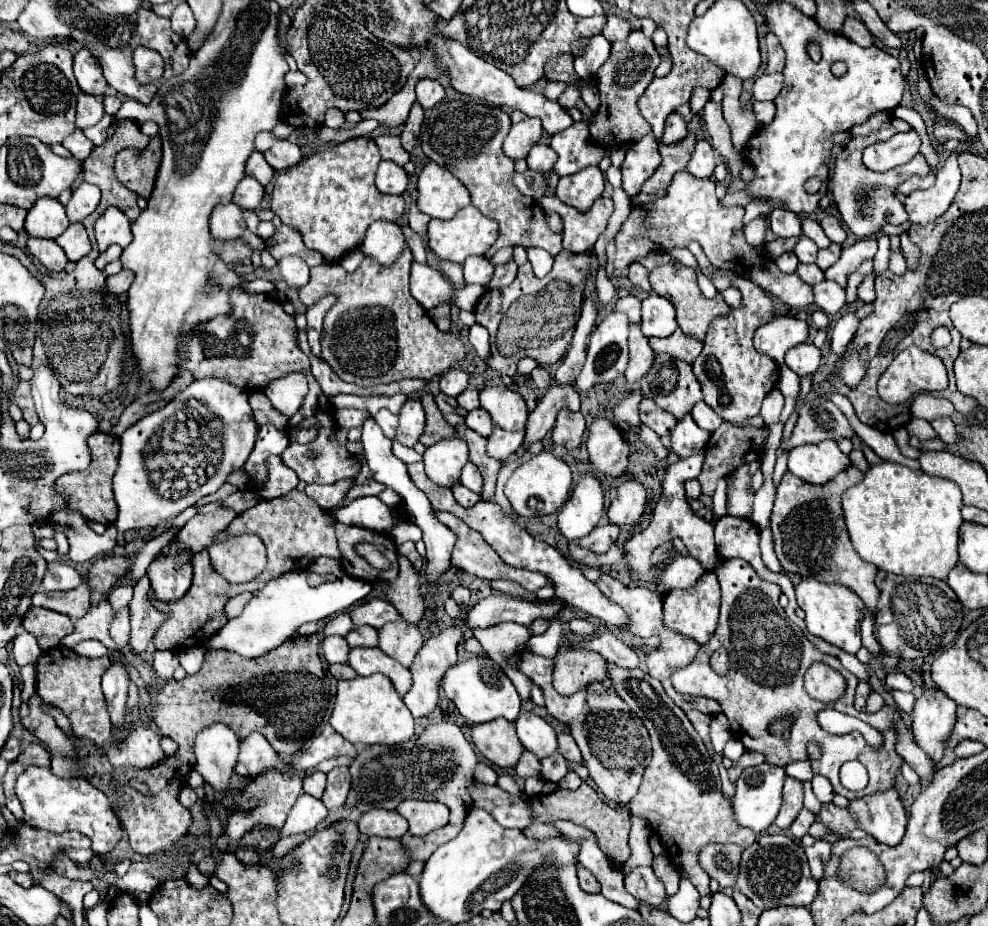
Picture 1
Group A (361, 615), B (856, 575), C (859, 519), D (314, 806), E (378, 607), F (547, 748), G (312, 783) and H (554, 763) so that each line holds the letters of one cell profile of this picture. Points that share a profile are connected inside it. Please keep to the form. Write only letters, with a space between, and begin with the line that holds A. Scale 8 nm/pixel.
A E
B
C
D
F
G
H

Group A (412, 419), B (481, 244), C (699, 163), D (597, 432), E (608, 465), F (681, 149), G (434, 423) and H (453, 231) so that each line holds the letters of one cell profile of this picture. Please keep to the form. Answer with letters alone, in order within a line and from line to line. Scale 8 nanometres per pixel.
A
B H
C
D E
F
G

